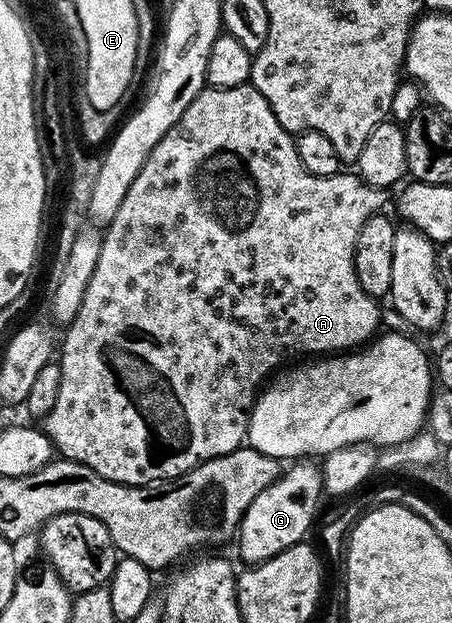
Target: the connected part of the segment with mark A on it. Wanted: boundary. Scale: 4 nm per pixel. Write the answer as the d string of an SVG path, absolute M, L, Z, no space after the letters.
M247 83L236 87L228 87L227 89L213 87L202 89L200 95L196 95L196 99L192 99L192 103L188 103L184 115L180 115L180 119L176 119L176 123L164 135L164 139L160 139L160 143L156 143L156 147L152 147L144 167L140 167L140 175L136 175L136 179L132 179L132 187L128 187L128 195L124 195L124 203L120 203L120 211L116 211L116 215L110 220L110 224L105 226L100 259L92 271L88 291L84 291L84 299L80 303L78 314L76 314L73 321L69 322L67 329L70 330L67 331L62 345L60 341L60 364L62 367L60 395L56 395L56 403L52 403L52 411L48 411L48 415L44 419L44 432L49 437L50 442L54 444L55 450L65 460L84 463L84 467L92 467L92 471L96 471L96 475L104 475L104 479L112 479L118 485L153 485L160 481L170 481L174 477L179 477L181 473L196 468L208 459L216 459L220 455L228 455L232 451L243 448L246 441L246 428L250 422L251 407L258 400L258 394L267 378L275 371L281 370L287 364L285 361L289 357L302 357L305 353L314 353L310 355L334 355L339 351L354 351L365 346L379 332L379 302L367 295L360 287L360 283L356 279L354 252L356 251L356 235L360 235L360 227L364 227L364 223L368 223L368 219L383 208L382 204L385 203L386 196L387 194L383 190L377 189L374 185L369 185L354 171L350 171L350 173L339 171L330 177L311 175L302 165L295 138L287 129L280 127L280 119L276 119L268 99L264 99L264 95L260 95L260 91L256 91L253 85Z

